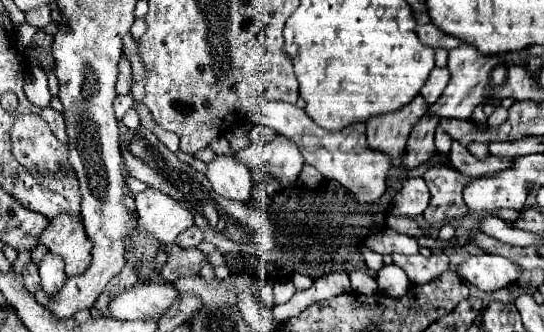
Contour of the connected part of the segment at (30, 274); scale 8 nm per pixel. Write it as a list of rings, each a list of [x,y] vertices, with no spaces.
[[[33,261],[25,265],[25,269],[23,269],[23,281],[25,281],[27,293],[35,295],[37,289],[39,289],[39,273],[37,273],[37,265]]]

